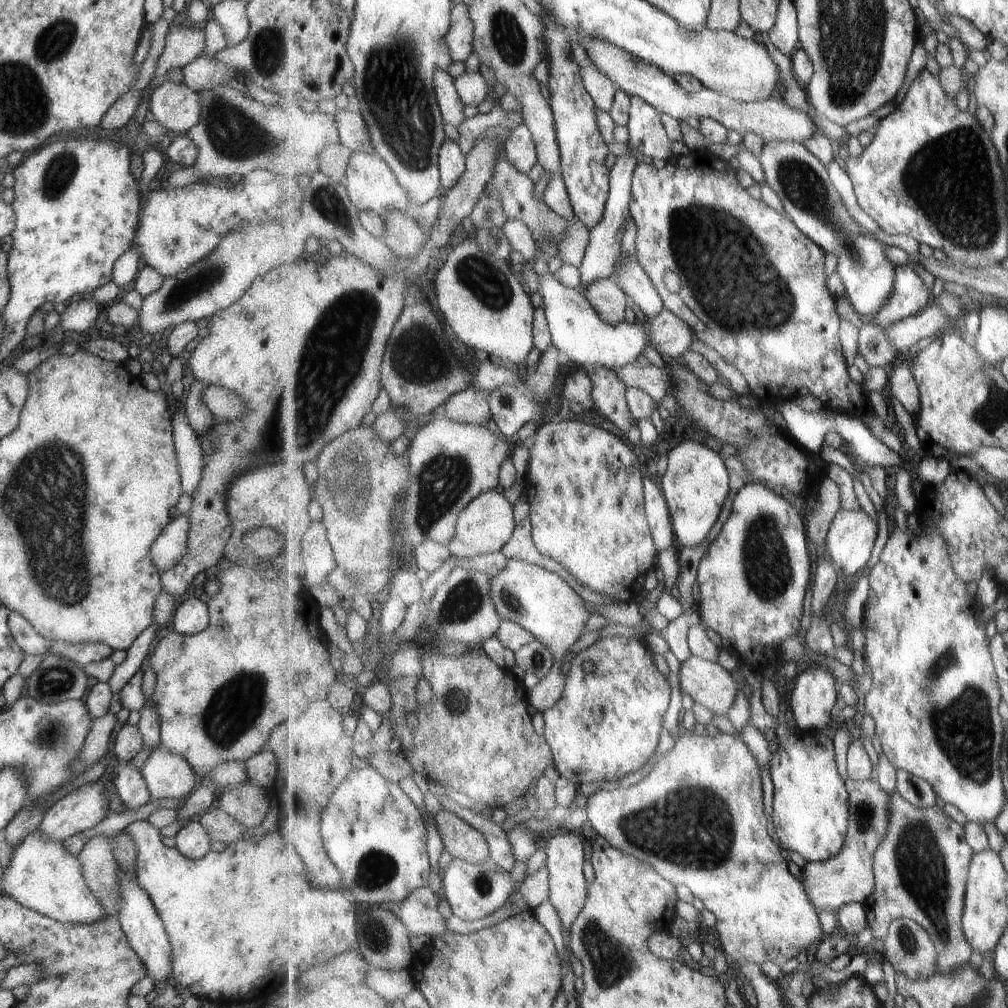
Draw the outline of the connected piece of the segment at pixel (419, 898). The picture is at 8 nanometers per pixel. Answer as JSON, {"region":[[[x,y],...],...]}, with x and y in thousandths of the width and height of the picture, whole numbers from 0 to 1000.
{"region":[[[420,880],[394,898],[395,908],[407,927],[421,927],[429,932],[445,925],[443,914],[436,903],[438,890],[438,885],[433,886],[426,880]]]}

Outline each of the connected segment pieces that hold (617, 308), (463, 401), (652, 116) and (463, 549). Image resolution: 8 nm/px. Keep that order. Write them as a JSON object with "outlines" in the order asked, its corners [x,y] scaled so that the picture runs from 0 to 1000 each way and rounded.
{"outlines":[[[[608,276],[585,282],[581,288],[581,296],[601,320],[613,322],[620,317],[622,293]]],[[[467,381],[467,384],[450,391],[440,402],[441,413],[456,420],[483,423],[488,415],[483,390],[473,381]]],[[[625,96],[625,99],[623,143],[647,160],[656,158],[660,162],[667,161],[667,139],[658,125],[655,111],[636,96]]],[[[493,486],[481,487],[455,511],[450,535],[444,543],[453,554],[497,547],[506,538],[511,523],[510,501]]]]}

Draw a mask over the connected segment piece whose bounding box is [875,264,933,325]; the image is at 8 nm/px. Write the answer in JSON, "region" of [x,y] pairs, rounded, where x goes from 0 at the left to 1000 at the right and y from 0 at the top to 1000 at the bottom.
{"region":[[[903,262],[891,264],[889,267],[891,272],[887,292],[883,295],[883,300],[868,315],[869,321],[883,322],[916,309],[926,300],[926,294],[920,282],[912,276]]]}

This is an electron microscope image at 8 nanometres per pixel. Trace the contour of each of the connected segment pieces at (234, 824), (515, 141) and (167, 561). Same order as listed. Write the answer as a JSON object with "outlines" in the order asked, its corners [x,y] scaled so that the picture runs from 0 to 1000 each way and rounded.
{"outlines":[[[[206,802],[199,808],[197,815],[209,834],[218,833],[219,835],[232,836],[239,832],[241,825],[246,823],[233,813],[233,811],[227,810],[217,802]]],[[[518,121],[507,129],[500,147],[501,159],[516,172],[524,174],[534,162],[534,148],[523,122]]],[[[178,511],[169,516],[150,539],[148,550],[158,567],[173,563],[184,550],[187,512]]]]}

